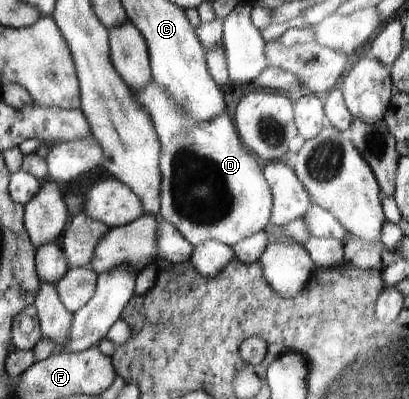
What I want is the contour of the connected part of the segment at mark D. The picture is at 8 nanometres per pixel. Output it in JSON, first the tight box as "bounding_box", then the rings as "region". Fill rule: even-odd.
{"bounding_box":[132,80,273,248],"region":[[[154,80],[140,90],[132,90],[132,96],[148,111],[160,142],[160,218],[172,224],[193,248],[207,239],[221,241],[233,248],[244,238],[271,228],[273,195],[262,172],[263,163],[241,143],[227,112],[210,122],[195,122]]]}

